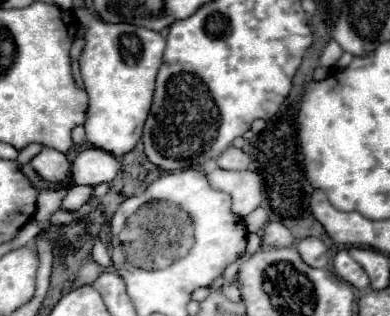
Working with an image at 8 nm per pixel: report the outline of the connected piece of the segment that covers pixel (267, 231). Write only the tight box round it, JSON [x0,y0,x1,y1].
[263,222,293,246]

